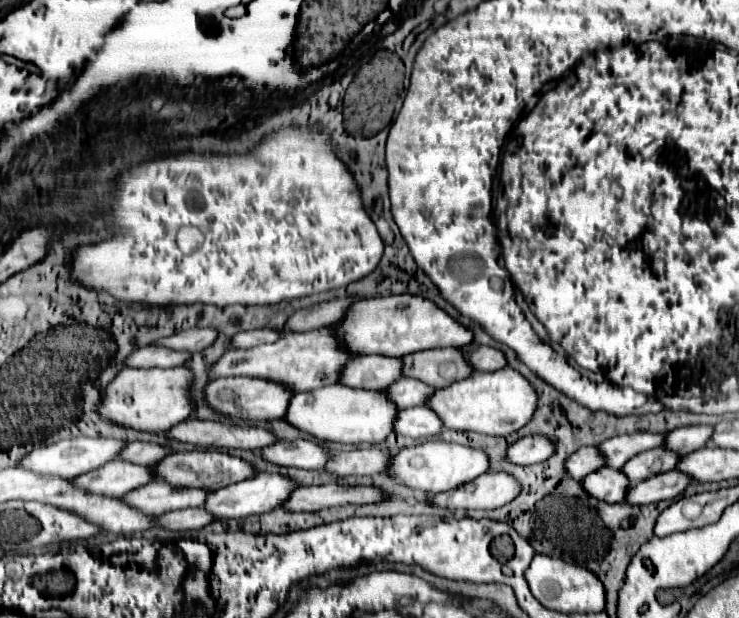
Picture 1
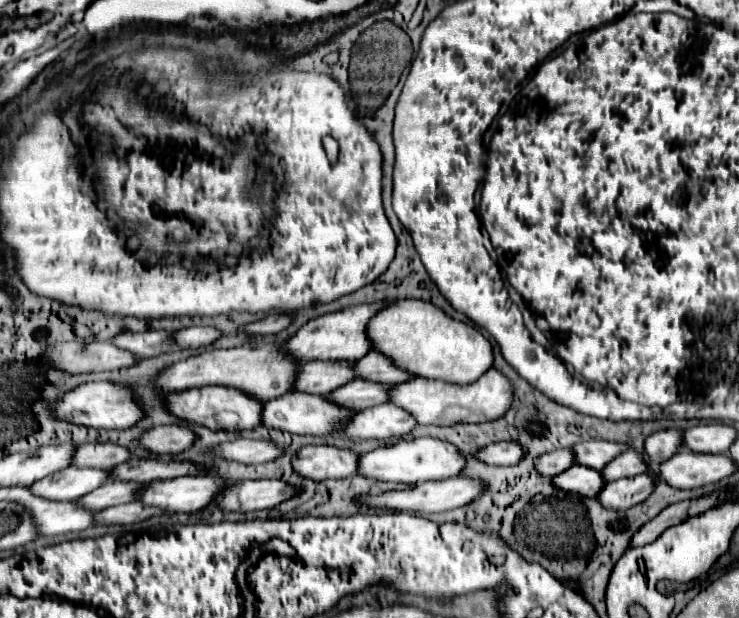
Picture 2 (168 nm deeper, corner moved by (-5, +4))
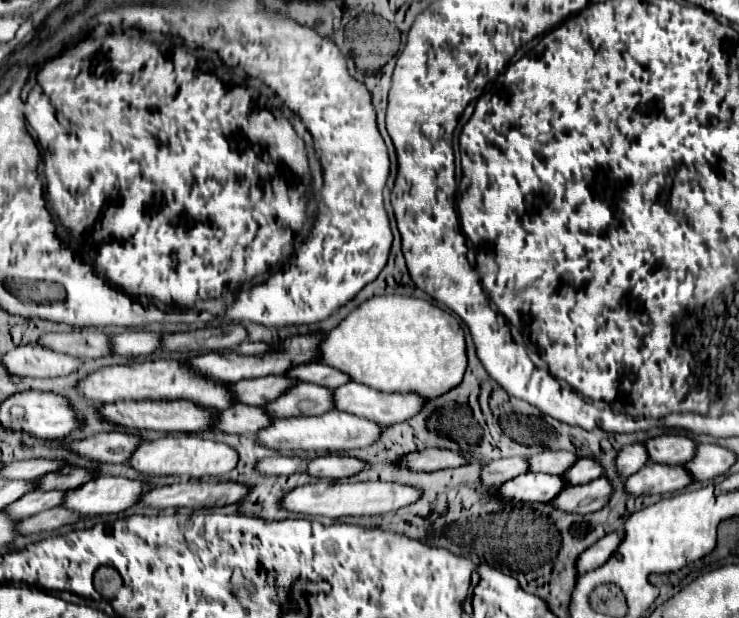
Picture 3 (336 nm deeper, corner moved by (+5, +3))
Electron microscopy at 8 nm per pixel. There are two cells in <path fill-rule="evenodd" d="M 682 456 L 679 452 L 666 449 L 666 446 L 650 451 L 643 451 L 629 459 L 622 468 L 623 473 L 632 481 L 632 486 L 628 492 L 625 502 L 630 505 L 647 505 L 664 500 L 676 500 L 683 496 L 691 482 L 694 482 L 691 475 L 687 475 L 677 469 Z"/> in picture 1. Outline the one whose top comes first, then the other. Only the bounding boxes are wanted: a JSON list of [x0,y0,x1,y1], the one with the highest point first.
[[622,446,682,484],[625,469,694,505]]

